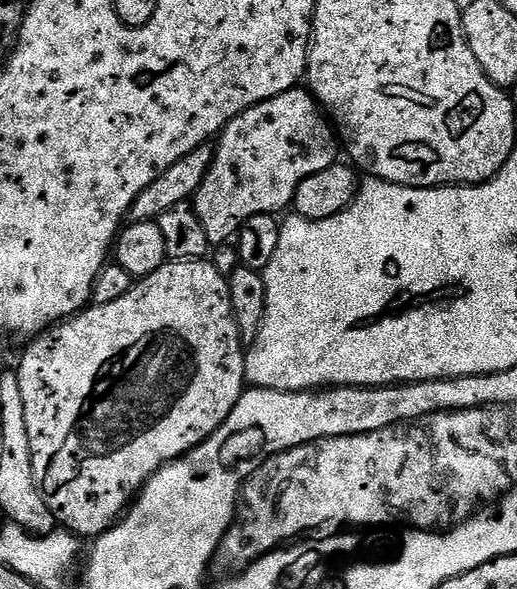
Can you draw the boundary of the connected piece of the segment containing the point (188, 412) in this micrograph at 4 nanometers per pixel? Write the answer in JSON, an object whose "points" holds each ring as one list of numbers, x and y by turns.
{"points":[[212,260,169,261,149,277,140,278,127,294,112,303,91,305,74,314,61,324,36,336,25,351,19,367,18,381,23,396,23,411,27,419,27,439,31,439,31,467,37,489,43,495,43,503,53,513,54,522,61,521,68,532,76,535,81,529,98,529,104,533,124,514,127,506,136,498,145,482,164,465,170,465,178,457,184,457,197,445,201,445,231,415,235,403,239,403,247,388,245,379,246,346,231,311,231,295,226,277,215,271]]}

